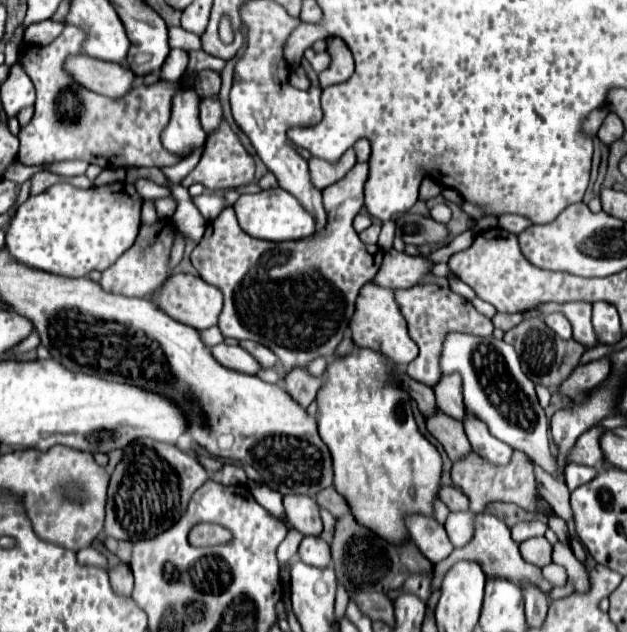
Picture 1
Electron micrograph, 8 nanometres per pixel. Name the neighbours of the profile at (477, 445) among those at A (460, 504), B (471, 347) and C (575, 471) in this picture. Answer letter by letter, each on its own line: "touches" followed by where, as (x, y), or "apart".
A: apart
B: touches (489, 430)
C: apart

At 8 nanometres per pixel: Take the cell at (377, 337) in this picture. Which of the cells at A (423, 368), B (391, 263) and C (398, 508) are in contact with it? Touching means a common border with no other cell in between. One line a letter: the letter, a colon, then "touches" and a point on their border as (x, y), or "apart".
A: touches (407, 329)
B: touches (381, 286)
C: touches (377, 352)

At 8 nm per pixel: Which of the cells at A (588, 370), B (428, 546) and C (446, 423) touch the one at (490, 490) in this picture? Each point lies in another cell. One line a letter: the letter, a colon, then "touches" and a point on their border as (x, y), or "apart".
A: apart
B: apart
C: touches (462, 457)

